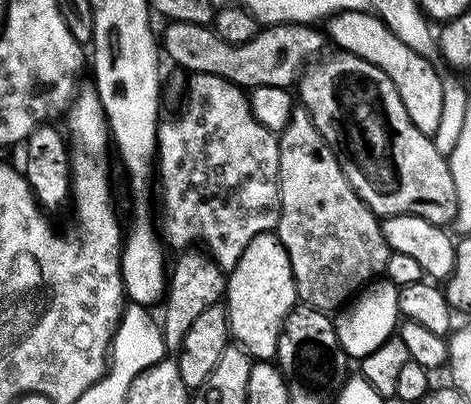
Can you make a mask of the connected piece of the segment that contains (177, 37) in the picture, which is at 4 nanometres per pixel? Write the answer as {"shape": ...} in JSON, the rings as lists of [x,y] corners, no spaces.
{"shape":[[[173,20],[163,26],[162,52],[167,59],[169,56],[188,74],[214,74],[245,90],[262,86],[291,89],[310,61],[325,51],[326,44],[325,33],[312,24],[269,24],[257,30],[250,42],[241,44],[226,42],[207,24]]]}

